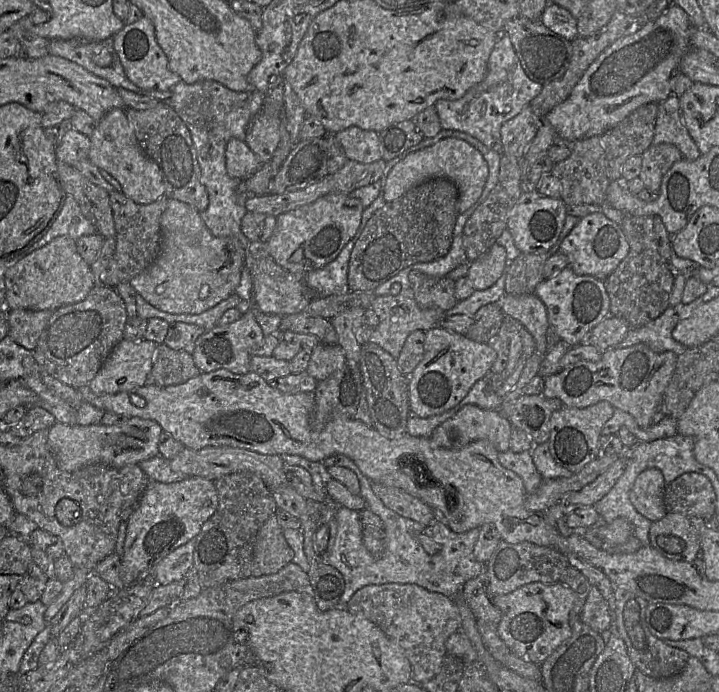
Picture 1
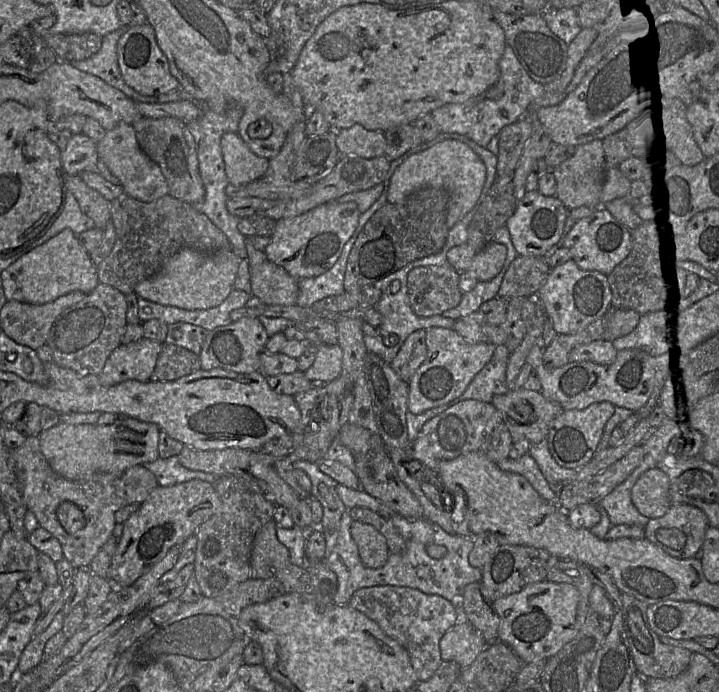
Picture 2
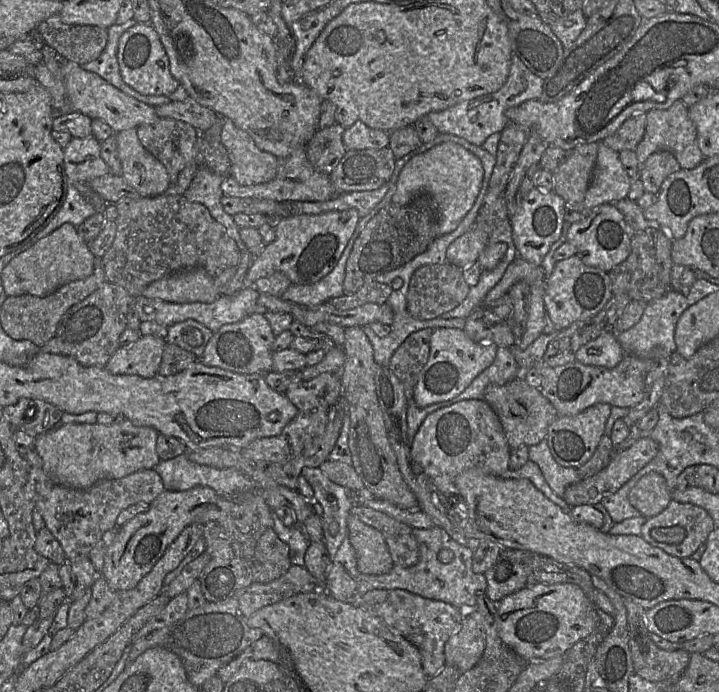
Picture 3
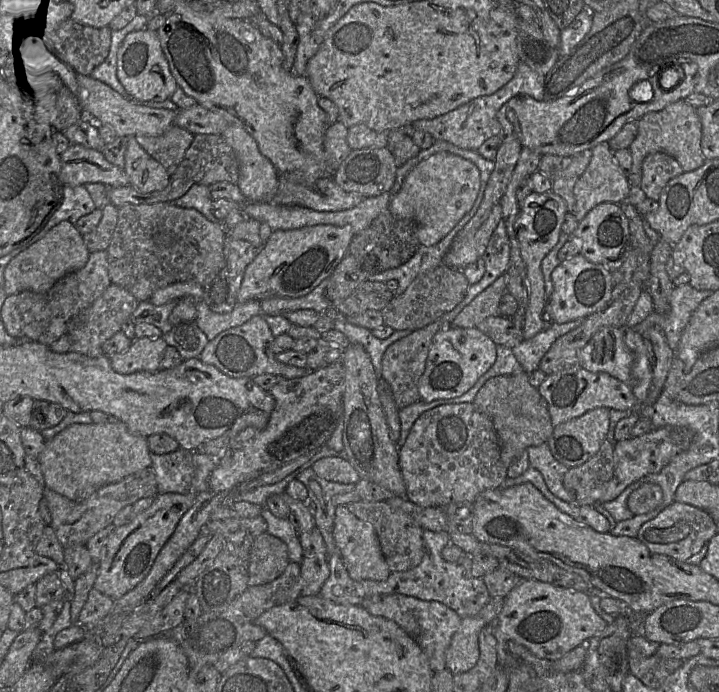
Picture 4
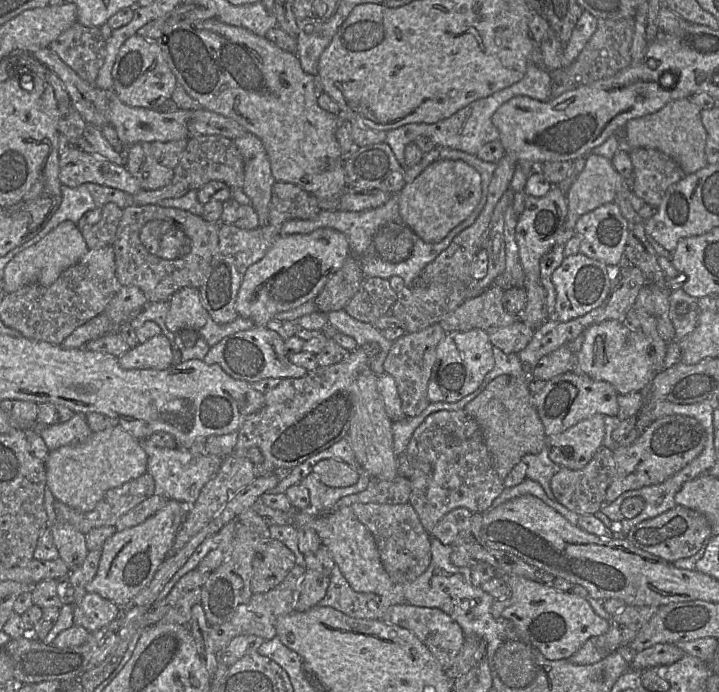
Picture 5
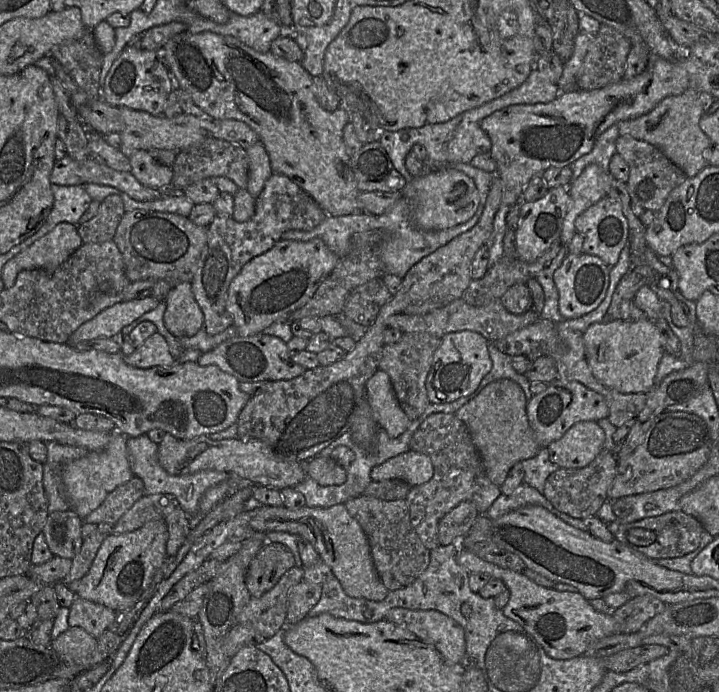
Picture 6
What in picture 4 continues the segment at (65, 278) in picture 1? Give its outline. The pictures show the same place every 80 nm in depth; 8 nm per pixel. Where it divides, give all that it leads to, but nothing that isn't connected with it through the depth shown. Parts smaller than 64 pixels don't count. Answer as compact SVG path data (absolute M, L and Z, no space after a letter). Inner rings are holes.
M62 221L40 240L21 251L6 265L3 289L7 295L22 291L43 293L51 289L65 275L85 266L90 256L83 235L70 221Z

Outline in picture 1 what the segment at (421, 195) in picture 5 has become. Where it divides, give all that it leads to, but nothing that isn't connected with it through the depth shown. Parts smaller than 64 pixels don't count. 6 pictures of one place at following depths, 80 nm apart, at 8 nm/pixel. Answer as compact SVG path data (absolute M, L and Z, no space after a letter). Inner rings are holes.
M445 138L430 147L409 154L391 169L385 183L384 200L394 201L416 185L433 178L447 178L457 185L457 210L461 214L472 207L481 196L488 178L488 165L481 153L469 143L458 138Z

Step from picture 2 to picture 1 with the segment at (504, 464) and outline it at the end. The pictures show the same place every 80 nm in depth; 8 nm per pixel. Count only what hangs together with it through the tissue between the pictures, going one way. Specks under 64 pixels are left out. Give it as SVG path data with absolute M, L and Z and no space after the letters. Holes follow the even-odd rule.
M509 449L500 452L498 458L504 468L513 471L522 479L527 495L537 490L543 477L534 465L531 450L514 453Z

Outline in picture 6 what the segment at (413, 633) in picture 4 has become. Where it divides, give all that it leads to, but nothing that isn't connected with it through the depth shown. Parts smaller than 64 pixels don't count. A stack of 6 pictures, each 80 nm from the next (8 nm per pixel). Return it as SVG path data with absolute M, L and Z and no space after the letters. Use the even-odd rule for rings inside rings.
M396 607L387 612L384 620L407 629L423 642L434 646L448 665L463 667L466 662L464 629L441 612Z

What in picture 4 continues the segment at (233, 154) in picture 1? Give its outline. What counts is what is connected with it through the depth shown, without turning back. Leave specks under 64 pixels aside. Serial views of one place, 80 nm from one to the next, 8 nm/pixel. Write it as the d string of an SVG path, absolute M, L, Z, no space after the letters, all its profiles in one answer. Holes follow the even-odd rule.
M229 124L221 134L235 152L239 163L237 186L250 201L272 202L279 184L279 173L260 152L256 140L242 127Z

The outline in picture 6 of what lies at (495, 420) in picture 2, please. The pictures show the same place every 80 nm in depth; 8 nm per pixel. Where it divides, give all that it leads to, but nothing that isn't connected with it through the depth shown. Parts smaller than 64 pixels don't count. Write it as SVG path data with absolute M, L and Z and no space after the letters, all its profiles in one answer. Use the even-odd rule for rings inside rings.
M455 413L428 416L412 436L410 450L427 454L433 465L432 478L424 484L410 487L406 497L411 524L423 545L432 550L440 545L438 524L443 516L462 501L472 502L479 514L485 514L501 491L487 477L469 430Z

